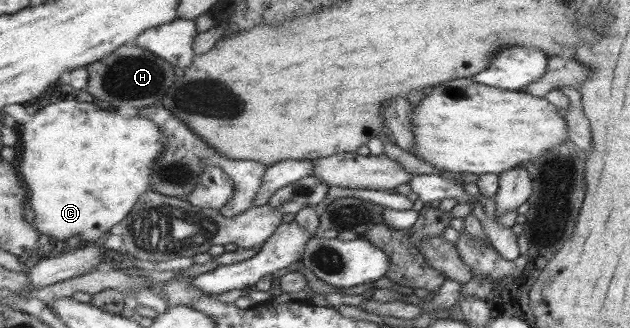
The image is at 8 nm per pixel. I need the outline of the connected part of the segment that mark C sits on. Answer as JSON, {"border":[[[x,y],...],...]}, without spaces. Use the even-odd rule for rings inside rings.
{"border":[[[62,100],[37,111],[32,121],[23,126],[18,144],[20,159],[16,164],[27,186],[27,206],[34,213],[36,230],[50,236],[51,241],[82,236],[88,243],[103,238],[131,213],[135,203],[150,189],[151,166],[162,154],[163,142],[167,142],[163,131],[151,119],[122,109],[108,111],[90,100]]]}

